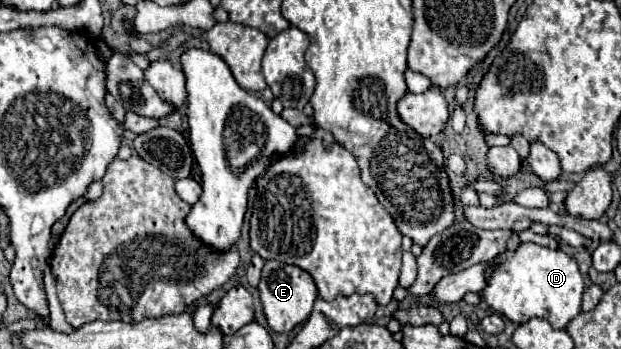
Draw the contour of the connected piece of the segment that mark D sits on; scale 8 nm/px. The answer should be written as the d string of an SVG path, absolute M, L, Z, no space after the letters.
M521 243L515 251L503 251L493 257L485 269L487 285L481 291L485 303L515 325L523 325L531 317L547 319L555 329L565 329L567 323L581 313L581 295L585 291L577 261L561 249L547 249L535 243Z

